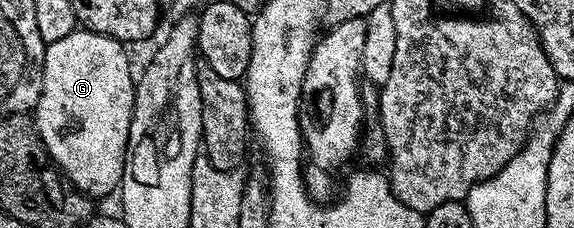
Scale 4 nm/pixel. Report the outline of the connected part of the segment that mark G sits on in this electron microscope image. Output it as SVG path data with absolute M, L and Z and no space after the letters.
M77 31L66 35L66 39L51 42L44 50L42 95L34 110L36 129L52 157L53 166L81 193L87 193L93 199L104 197L107 193L115 194L119 190L124 162L128 159L128 136L136 86L124 49L125 46L112 37Z

